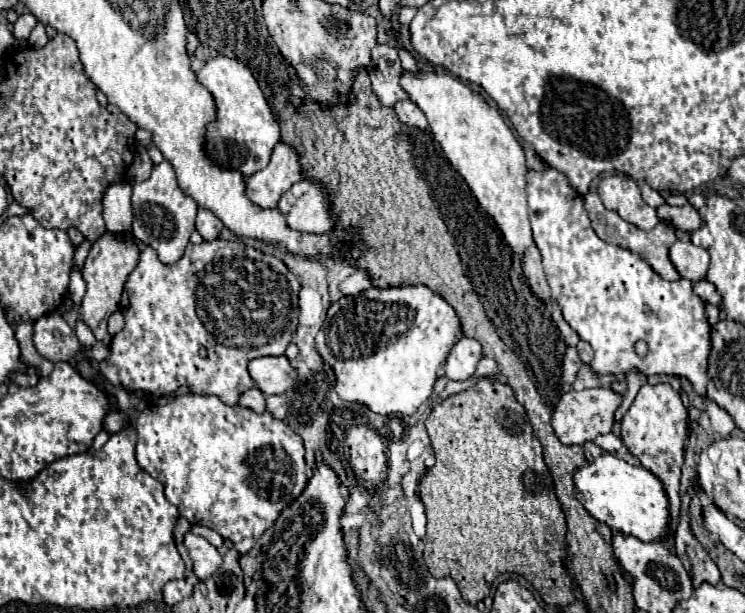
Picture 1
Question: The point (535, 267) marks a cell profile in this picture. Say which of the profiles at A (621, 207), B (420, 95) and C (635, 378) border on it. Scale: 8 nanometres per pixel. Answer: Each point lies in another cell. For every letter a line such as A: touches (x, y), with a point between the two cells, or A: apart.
A: apart
B: touches (525, 251)
C: apart

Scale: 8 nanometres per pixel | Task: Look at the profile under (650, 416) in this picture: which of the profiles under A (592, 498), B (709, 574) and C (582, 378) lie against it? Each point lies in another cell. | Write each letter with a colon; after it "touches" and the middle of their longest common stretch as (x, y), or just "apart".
A: touches (665, 492)
B: touches (678, 515)
C: apart

